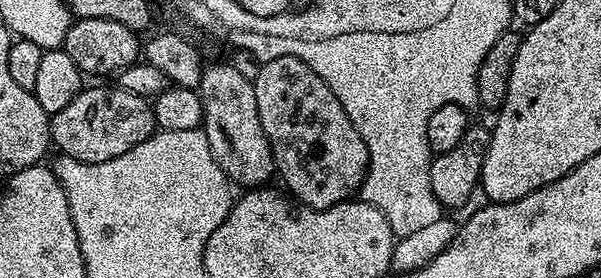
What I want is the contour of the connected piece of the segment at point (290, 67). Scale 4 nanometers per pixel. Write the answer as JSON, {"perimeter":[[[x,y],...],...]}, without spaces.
{"perimeter":[[[288,54],[262,63],[258,69],[253,74],[257,116],[261,116],[261,128],[265,128],[278,177],[283,177],[282,185],[302,205],[311,206],[314,210],[324,210],[354,199],[360,193],[363,178],[367,175],[367,145],[365,140],[361,140],[361,132],[353,128],[353,120],[349,120],[347,110],[341,108],[341,100],[329,92],[329,84],[325,84],[325,80],[321,80],[309,64]]]}

